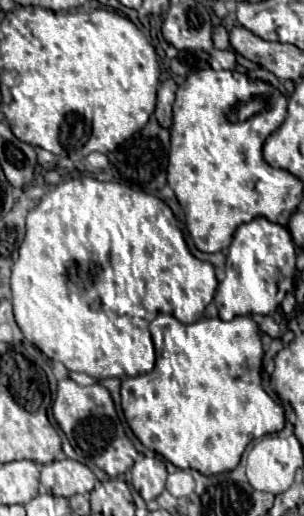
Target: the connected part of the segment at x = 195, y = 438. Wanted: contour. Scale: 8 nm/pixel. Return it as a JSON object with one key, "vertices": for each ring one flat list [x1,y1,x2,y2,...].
{"vertices":[[158,315,150,323,150,333,156,349,156,365,150,373,122,379,122,409,124,417,140,439,140,443,180,469,196,469,204,475,232,471,246,445,262,435,282,431,284,409,270,399,260,385,262,367,262,331,250,317,232,321,202,319,184,325,172,315]]}

